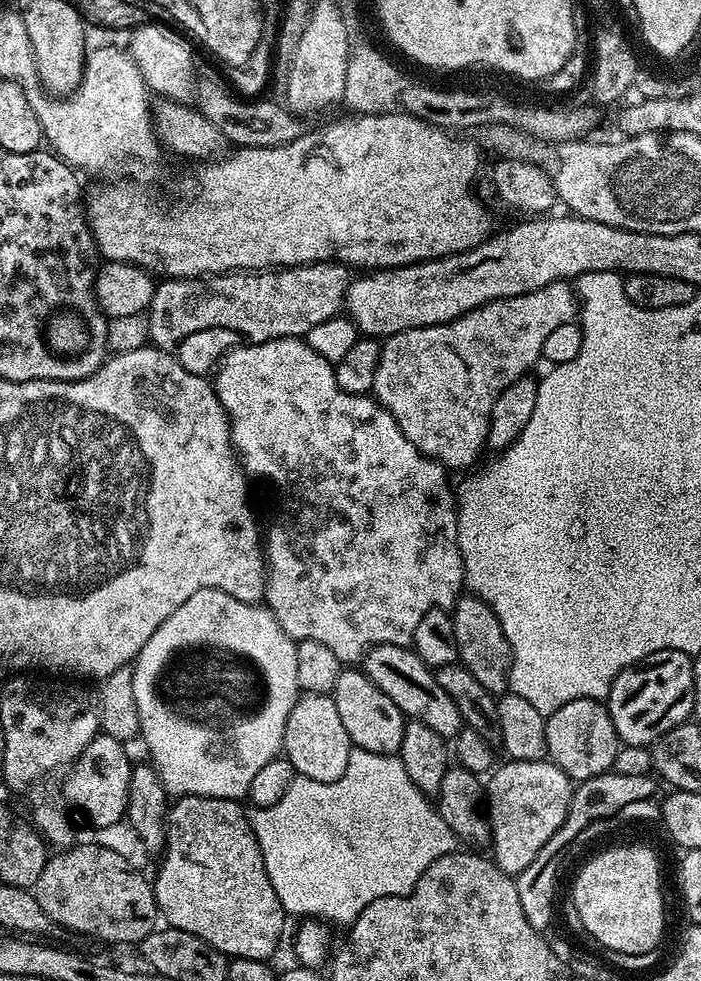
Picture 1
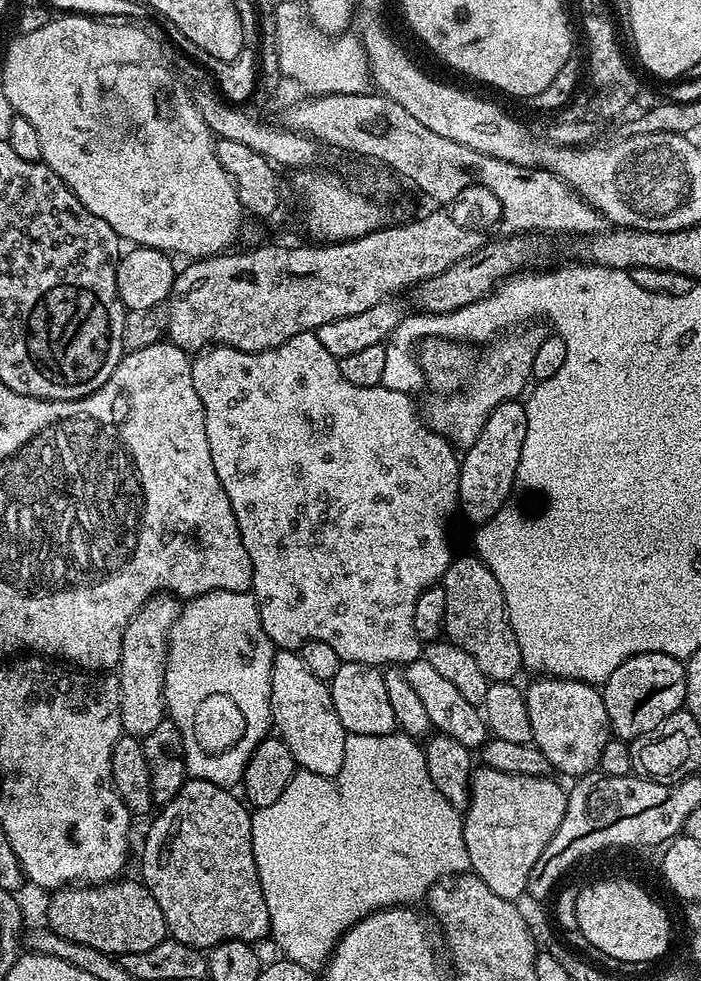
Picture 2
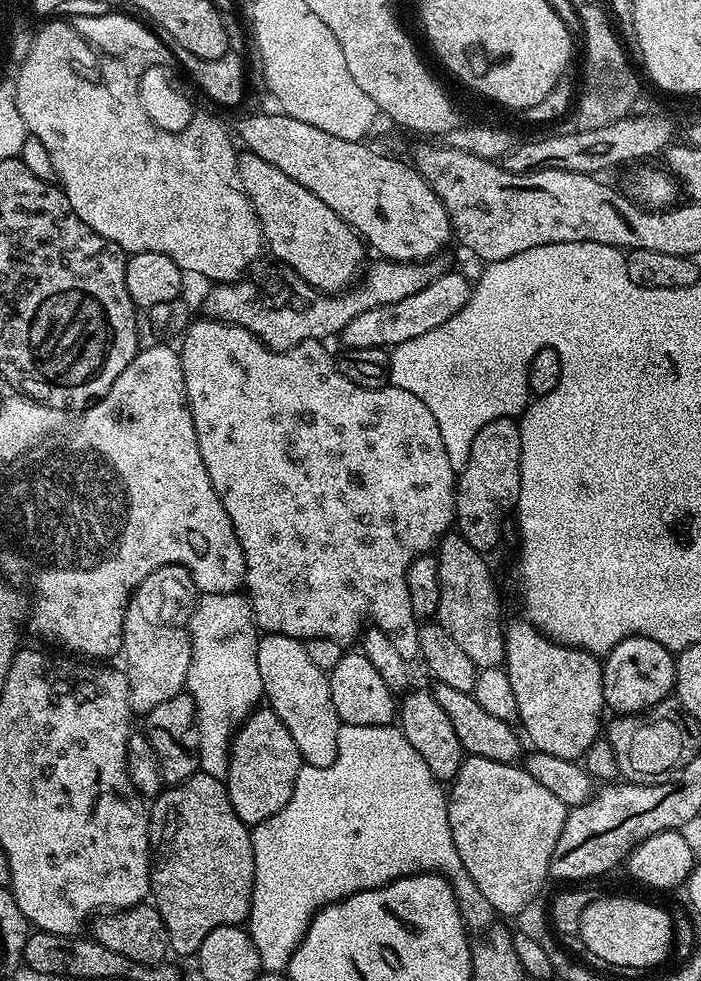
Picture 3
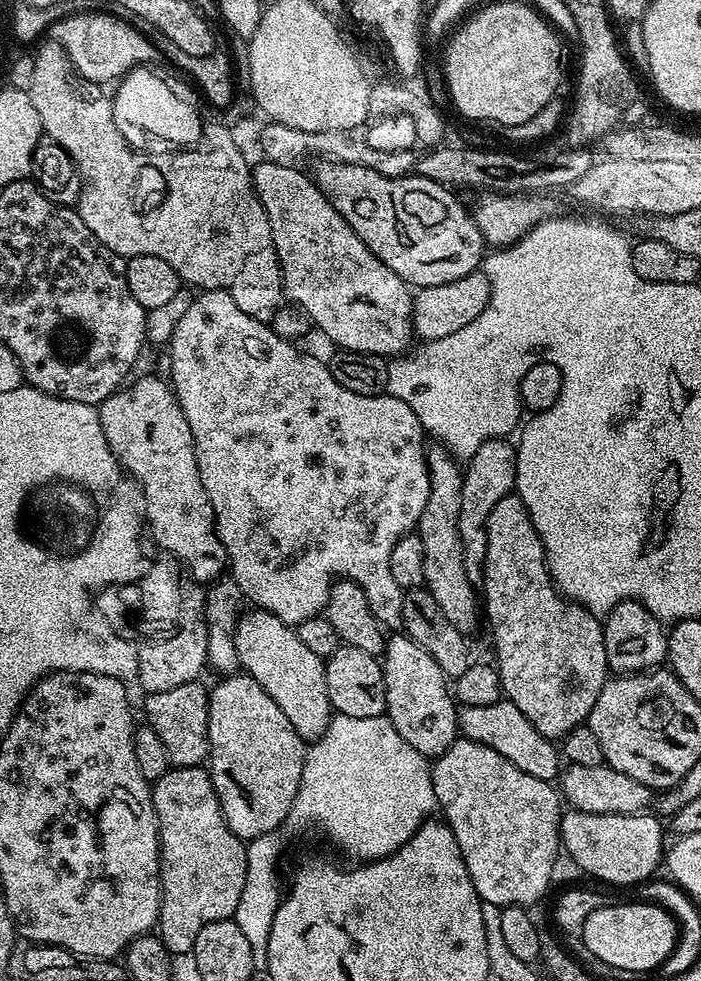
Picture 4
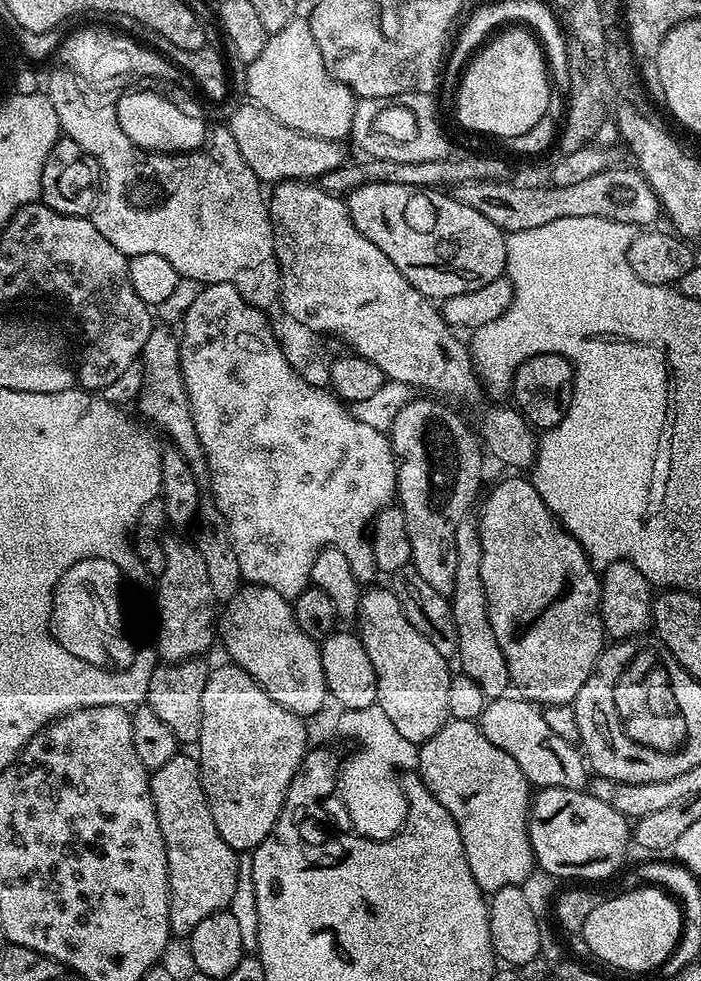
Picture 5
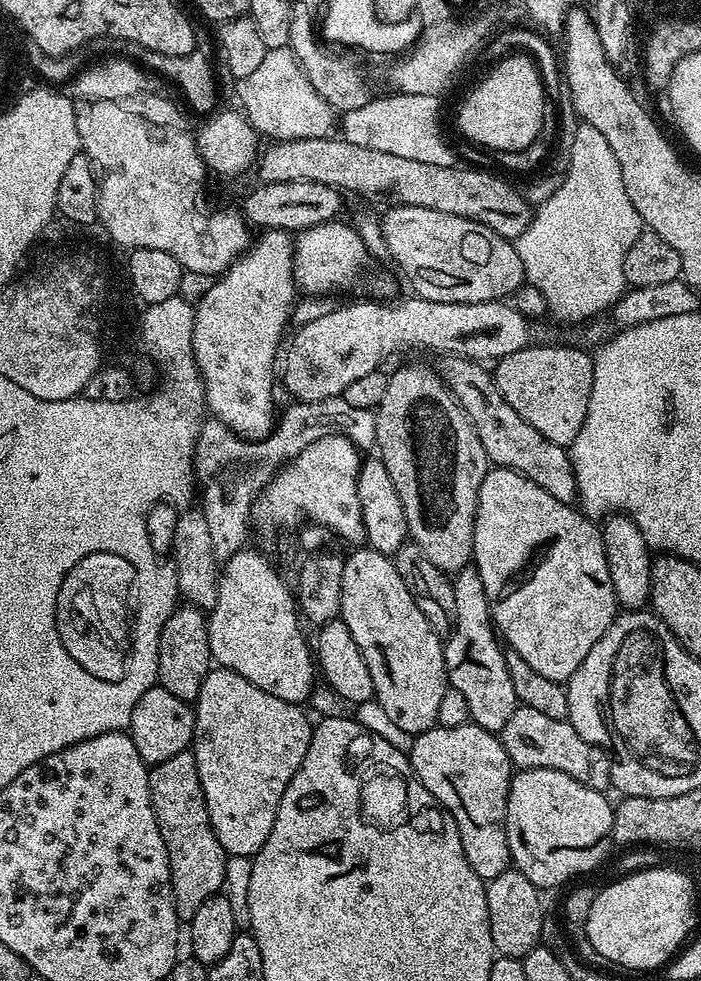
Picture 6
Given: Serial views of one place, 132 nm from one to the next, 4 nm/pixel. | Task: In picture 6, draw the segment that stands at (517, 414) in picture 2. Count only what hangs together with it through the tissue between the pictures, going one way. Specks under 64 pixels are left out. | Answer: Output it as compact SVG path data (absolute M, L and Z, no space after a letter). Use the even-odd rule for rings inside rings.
M469 566L455 573L452 589L456 625L443 641L448 683L466 697L472 715L471 723L498 734L506 726L510 714L514 714L518 701L514 694L514 682L510 682L510 670L506 666L506 652L492 623L492 612L488 609L486 586L482 586L476 567Z

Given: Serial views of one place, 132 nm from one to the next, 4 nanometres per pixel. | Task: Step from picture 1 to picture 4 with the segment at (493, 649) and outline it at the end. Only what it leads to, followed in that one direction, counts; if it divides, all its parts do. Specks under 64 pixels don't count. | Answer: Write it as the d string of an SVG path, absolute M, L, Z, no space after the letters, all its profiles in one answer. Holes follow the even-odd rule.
M429 447L428 473L430 474L430 498L426 498L426 510L422 510L422 518L418 525L418 535L422 542L422 566L424 584L428 593L438 602L442 614L458 630L472 634L476 623L481 623L482 608L478 603L477 585L466 574L466 566L462 558L462 542L458 534L458 514L462 506L462 482L464 473L461 465L450 455L447 447Z

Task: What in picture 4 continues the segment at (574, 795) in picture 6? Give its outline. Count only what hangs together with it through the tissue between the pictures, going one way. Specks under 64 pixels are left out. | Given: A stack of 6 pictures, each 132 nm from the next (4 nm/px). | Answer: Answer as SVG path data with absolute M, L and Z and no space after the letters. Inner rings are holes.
M568 810L560 818L560 843L566 856L568 852L569 858L594 879L636 886L657 875L656 867L661 867L666 855L664 828L648 815L586 814Z

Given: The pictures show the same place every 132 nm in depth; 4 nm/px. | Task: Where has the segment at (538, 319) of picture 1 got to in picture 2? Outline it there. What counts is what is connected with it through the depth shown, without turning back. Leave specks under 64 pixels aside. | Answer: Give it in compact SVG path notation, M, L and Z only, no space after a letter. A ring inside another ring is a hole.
M540 326L509 331L485 343L481 352L475 352L471 343L459 340L428 338L419 345L423 383L440 395L433 398L428 416L426 412L426 423L437 437L447 438L456 446L461 444L461 449L466 450L478 438L482 426L486 426L494 406L521 395L519 392L532 380L534 354L546 335L545 329L536 327Z

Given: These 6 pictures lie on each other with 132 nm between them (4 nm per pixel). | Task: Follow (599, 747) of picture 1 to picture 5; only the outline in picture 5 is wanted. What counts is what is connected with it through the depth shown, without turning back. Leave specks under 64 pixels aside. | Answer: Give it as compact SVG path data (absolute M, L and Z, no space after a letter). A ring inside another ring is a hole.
M512 474L509 480L496 484L488 497L485 495L484 509L478 515L478 527L480 530L480 541L482 542L482 586L486 590L486 606L490 614L490 626L494 626L494 638L498 638L498 646L502 646L502 658L506 658L506 670L511 687L523 699L532 701L537 706L550 704L572 704L576 699L578 690L586 686L586 678L594 670L596 660L606 647L606 633L604 623L600 617L600 582L601 577L597 569L590 563L584 547L573 538L560 524L560 521L552 515L552 511L542 502L538 490L532 485L531 479L524 480L520 474Z

